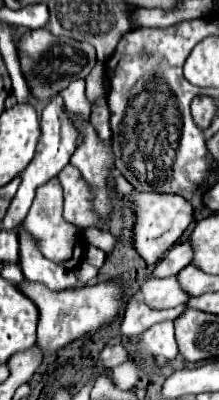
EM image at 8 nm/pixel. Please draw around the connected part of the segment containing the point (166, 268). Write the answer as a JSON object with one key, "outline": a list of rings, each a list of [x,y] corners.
{"outline":[[[190,241],[184,243],[176,243],[162,261],[156,263],[152,275],[154,277],[170,277],[170,275],[178,275],[188,263],[192,263],[194,259],[194,247]]]}

